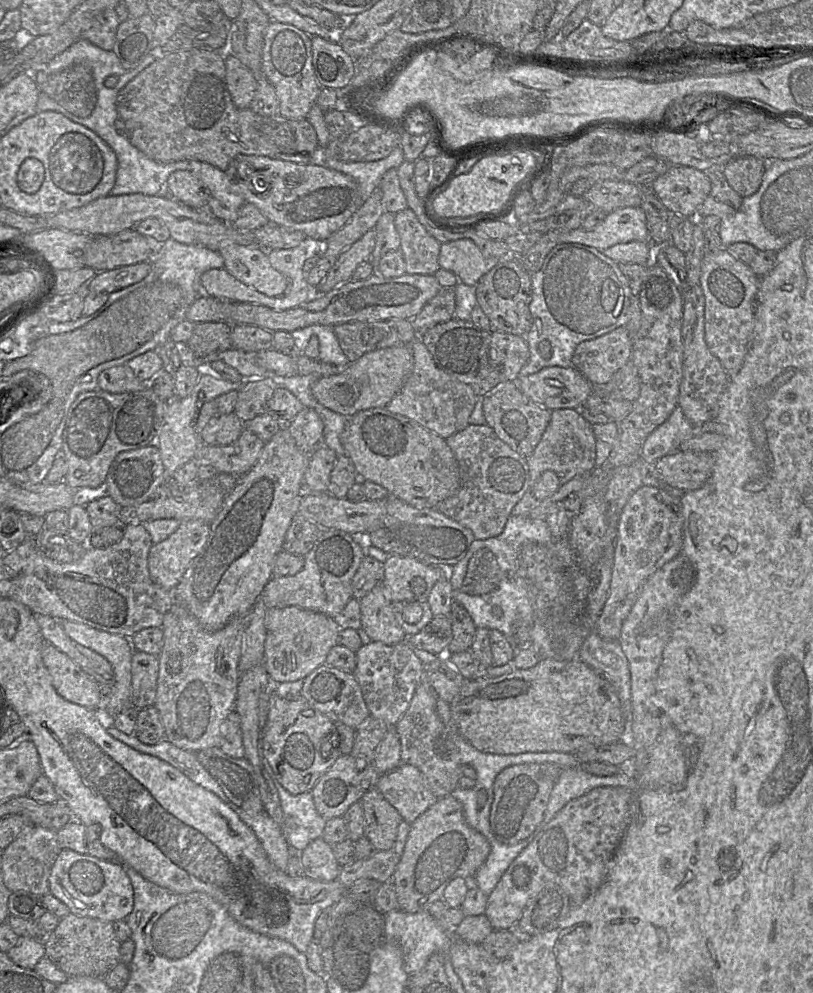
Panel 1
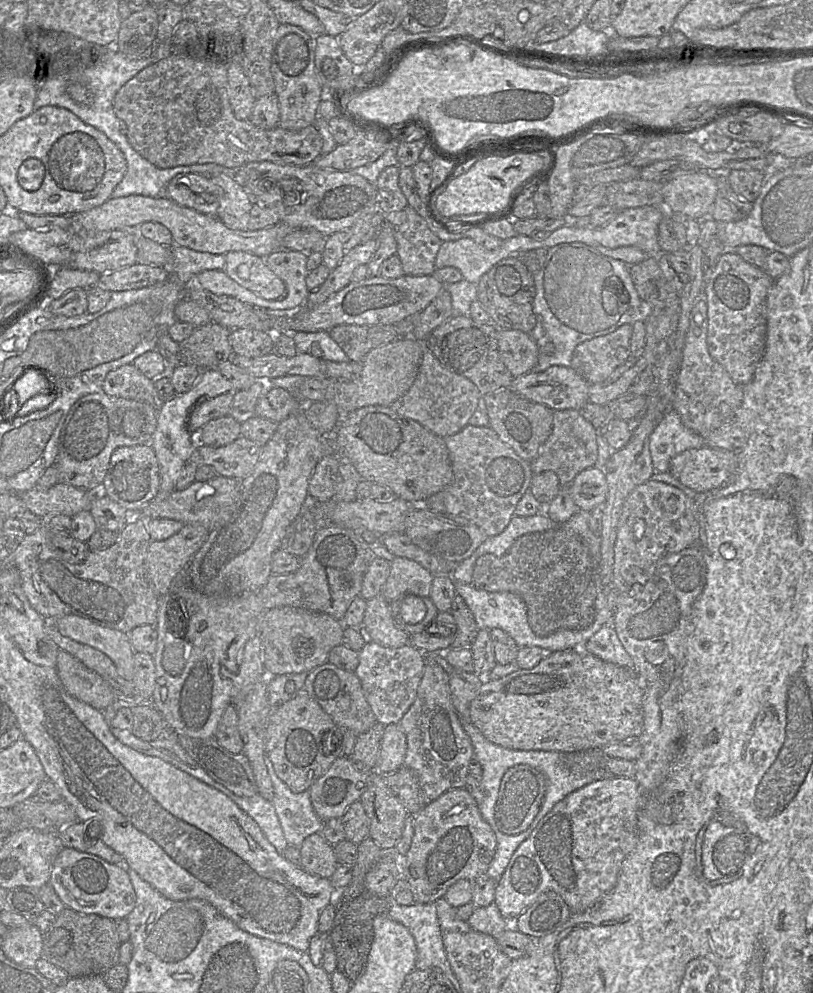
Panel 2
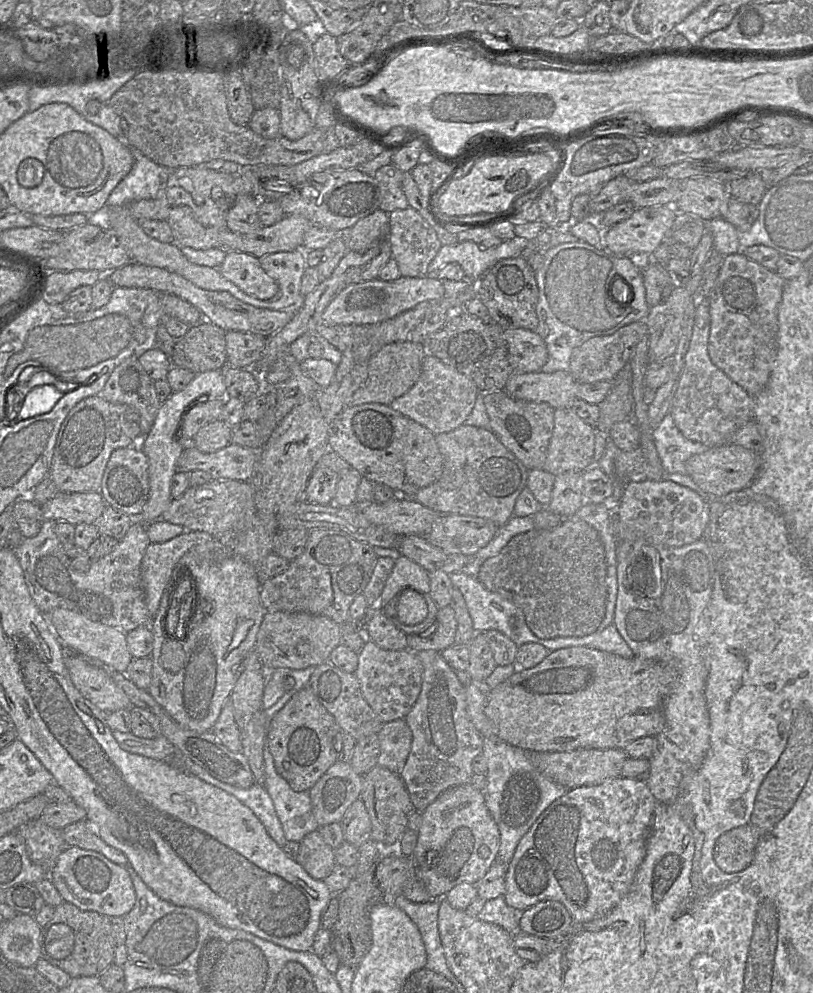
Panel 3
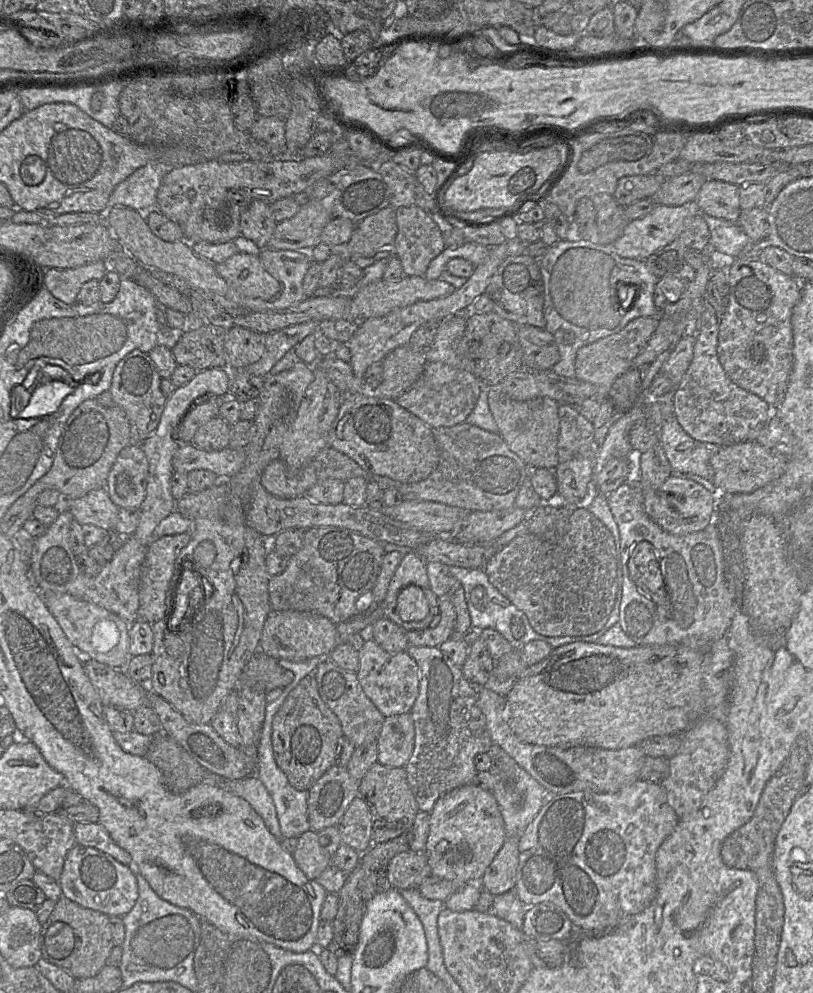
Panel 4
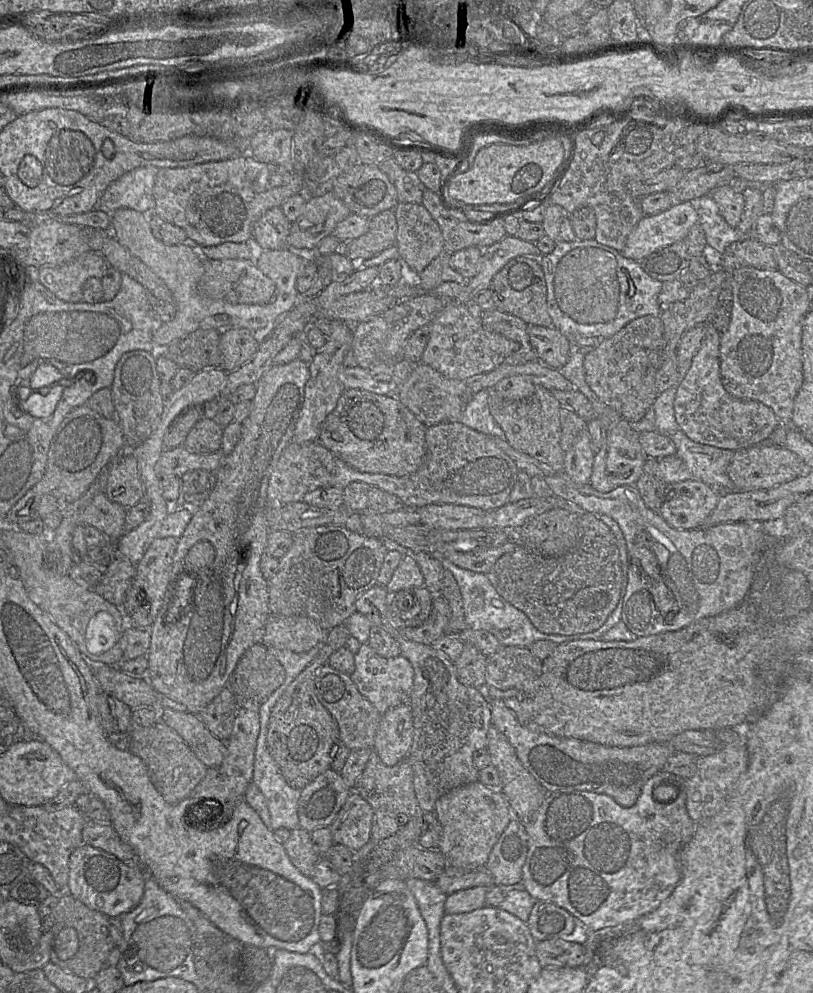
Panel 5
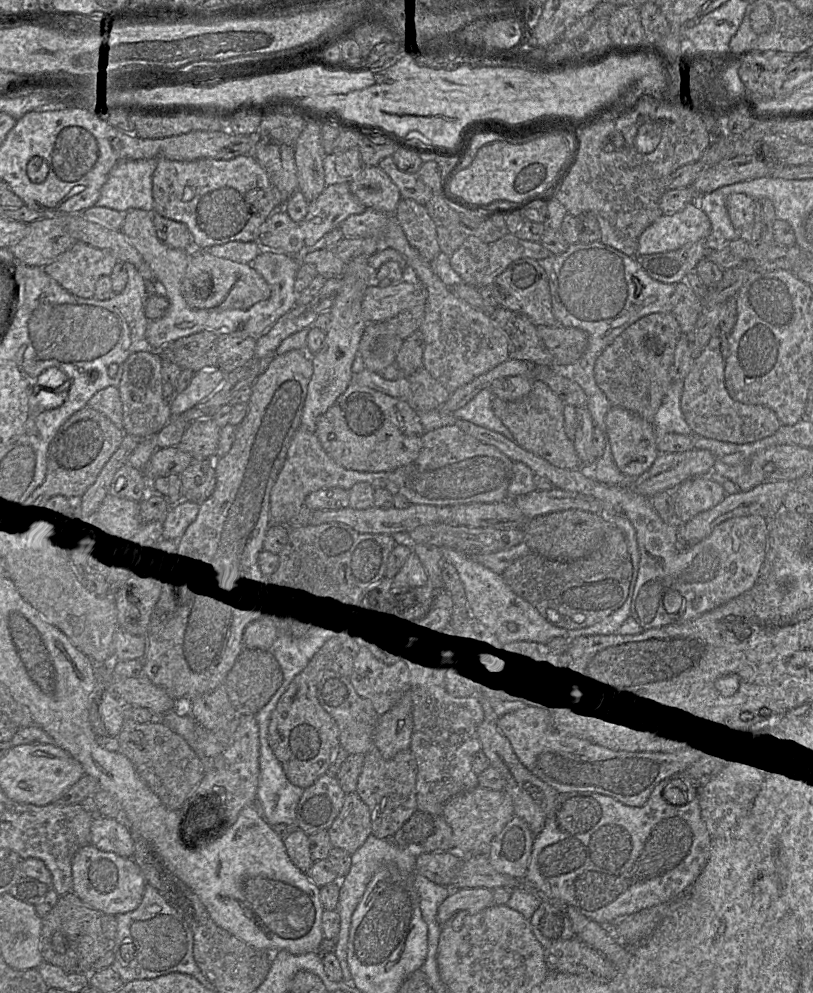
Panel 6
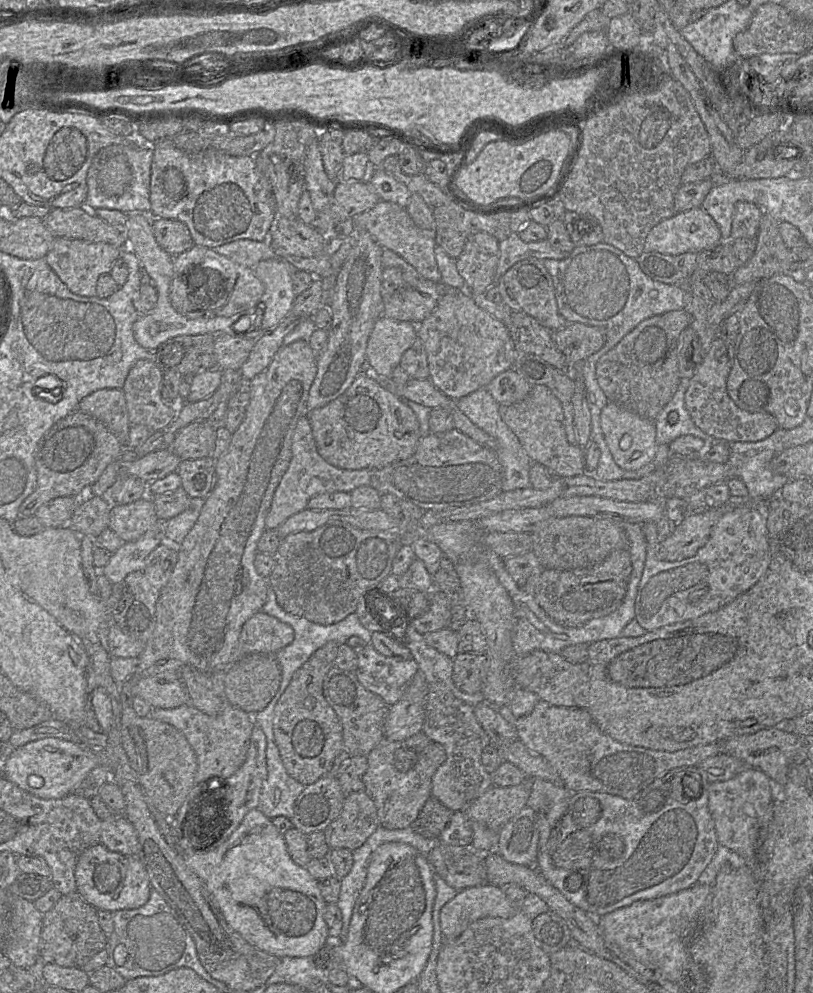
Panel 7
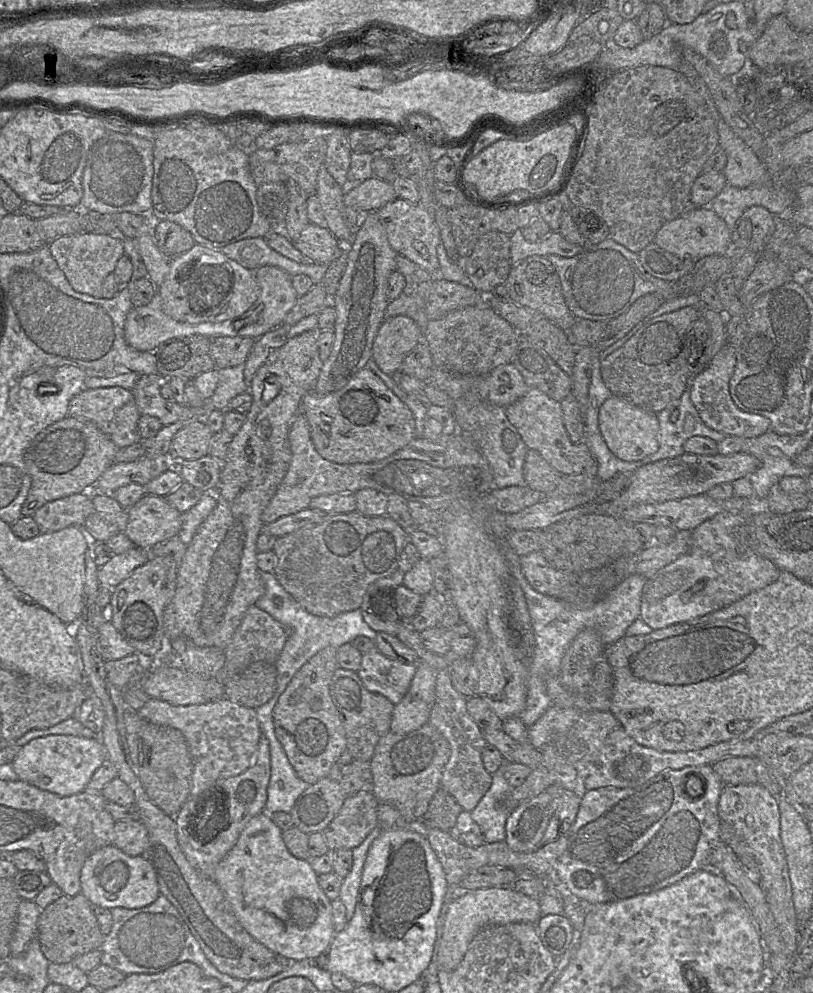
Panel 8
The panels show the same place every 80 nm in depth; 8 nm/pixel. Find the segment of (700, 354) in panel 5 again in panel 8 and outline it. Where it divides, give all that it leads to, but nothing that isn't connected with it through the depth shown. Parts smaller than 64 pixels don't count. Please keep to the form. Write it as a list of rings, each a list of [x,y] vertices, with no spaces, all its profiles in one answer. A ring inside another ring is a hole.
[[[728,343],[713,356],[708,366],[693,381],[690,399],[699,417],[709,428],[726,436],[754,438],[763,435],[771,428],[770,420],[760,414],[753,414],[739,409],[731,398],[729,382],[736,365],[736,347]]]

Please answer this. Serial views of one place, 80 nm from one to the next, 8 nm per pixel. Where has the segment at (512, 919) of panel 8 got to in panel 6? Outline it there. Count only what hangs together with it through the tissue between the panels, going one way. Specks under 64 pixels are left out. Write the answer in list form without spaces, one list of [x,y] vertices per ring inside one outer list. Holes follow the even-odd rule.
[[[485,887],[454,889],[440,904],[437,913],[439,924],[444,924],[459,911],[476,914],[481,910],[496,905],[493,892]]]

